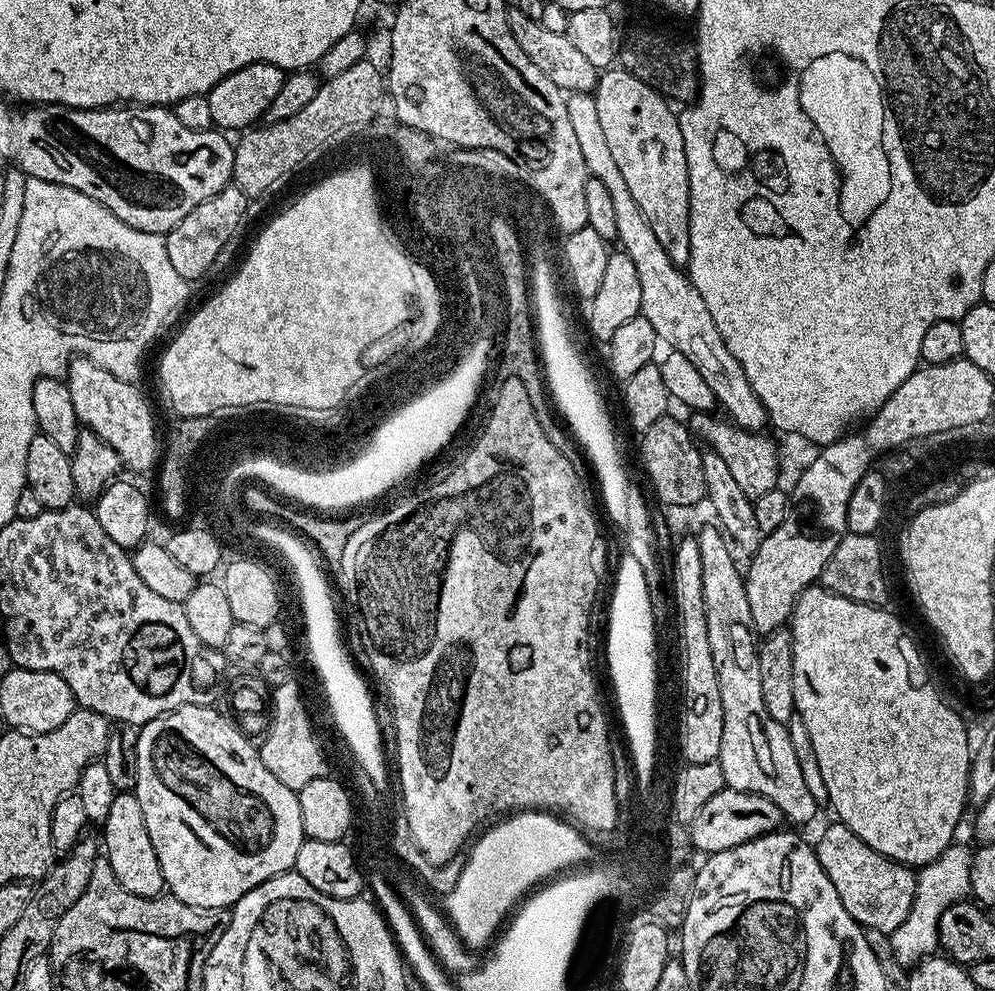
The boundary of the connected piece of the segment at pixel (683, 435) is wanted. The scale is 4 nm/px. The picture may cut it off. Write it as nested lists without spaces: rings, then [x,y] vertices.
[[[665,416],[654,422],[640,440],[640,454],[644,468],[659,500],[668,506],[688,508],[707,497],[705,490],[705,467],[702,466],[701,449],[694,441],[691,429],[672,416]]]

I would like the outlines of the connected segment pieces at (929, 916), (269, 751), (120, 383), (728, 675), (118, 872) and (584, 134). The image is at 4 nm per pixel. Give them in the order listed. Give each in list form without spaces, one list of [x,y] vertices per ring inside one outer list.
[[[953,842],[937,860],[919,869],[910,914],[906,914],[906,922],[902,922],[902,926],[898,926],[898,930],[890,934],[894,958],[898,963],[915,966],[920,961],[928,959],[940,948],[938,926],[942,914],[946,914],[950,905],[961,903],[972,891],[970,886],[972,854],[971,847],[967,848],[964,844]]]
[[[296,680],[286,682],[285,685],[278,685],[270,696],[270,723],[267,732],[263,733],[259,741],[258,751],[260,761],[286,786],[291,792],[299,792],[302,786],[314,782],[314,778],[322,778],[329,775],[328,760],[324,757],[324,748],[312,729],[312,720],[304,709],[304,700],[296,693],[298,686]]]
[[[76,358],[68,365],[66,383],[81,425],[95,432],[102,442],[108,443],[128,472],[148,472],[157,467],[162,456],[162,442],[160,446],[156,416],[133,381],[114,378],[110,370],[97,368],[94,360]]]
[[[719,527],[704,528],[695,539],[702,554],[702,600],[706,606],[706,634],[710,638],[710,654],[714,654],[714,670],[718,678],[718,690],[722,694],[722,750],[719,762],[724,783],[739,792],[753,792],[770,798],[770,802],[782,810],[785,821],[808,824],[815,818],[818,805],[802,778],[802,769],[794,755],[794,746],[790,746],[787,727],[774,722],[774,718],[766,714],[766,702],[762,702],[762,674],[758,674],[758,636],[750,618],[750,601],[746,599],[741,567],[739,569],[736,566],[736,560],[732,557],[733,549]]]
[[[117,791],[110,814],[102,825],[102,852],[108,858],[108,865],[129,896],[155,898],[165,891],[162,866],[158,866],[158,854],[154,854],[154,842],[150,842],[150,830],[146,830],[146,817],[138,803],[135,791]]]
[[[574,92],[567,97],[566,114],[570,114],[570,123],[574,135],[578,137],[578,147],[582,149],[582,158],[588,167],[589,176],[598,178],[606,190],[610,190],[610,198],[614,201],[614,211],[618,222],[616,240],[619,247],[634,261],[638,269],[638,282],[642,285],[642,306],[640,315],[654,326],[657,337],[669,345],[671,351],[686,354],[690,362],[694,362],[698,374],[714,390],[716,403],[725,408],[727,419],[737,428],[748,432],[765,431],[769,423],[768,411],[762,406],[758,394],[754,394],[754,386],[750,386],[750,378],[746,378],[746,370],[730,354],[722,334],[718,334],[718,326],[714,326],[714,318],[710,318],[710,310],[706,310],[706,302],[702,302],[702,294],[692,285],[685,269],[670,262],[670,254],[662,250],[662,242],[654,238],[654,230],[650,230],[650,222],[638,210],[638,202],[634,202],[634,194],[630,194],[625,179],[614,162],[610,146],[606,142],[606,133],[598,119],[598,106],[592,92]]]

